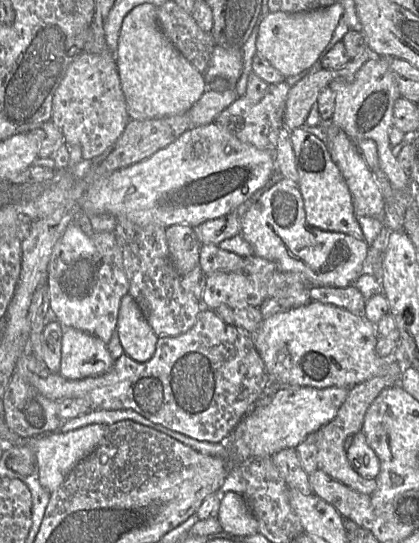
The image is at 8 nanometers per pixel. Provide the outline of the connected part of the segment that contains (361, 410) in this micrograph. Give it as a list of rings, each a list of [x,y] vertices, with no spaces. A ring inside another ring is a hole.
[[[392,360],[392,366],[387,374],[372,377],[365,382],[352,387],[336,416],[319,430],[310,434],[310,436],[314,438],[317,446],[318,469],[324,471],[333,480],[338,481],[348,488],[364,495],[371,495],[374,492],[376,489],[375,479],[364,479],[350,467],[343,444],[346,438],[353,436],[361,430],[366,411],[373,400],[384,389],[397,386],[399,384],[403,369],[403,366],[398,364],[395,360]]]

